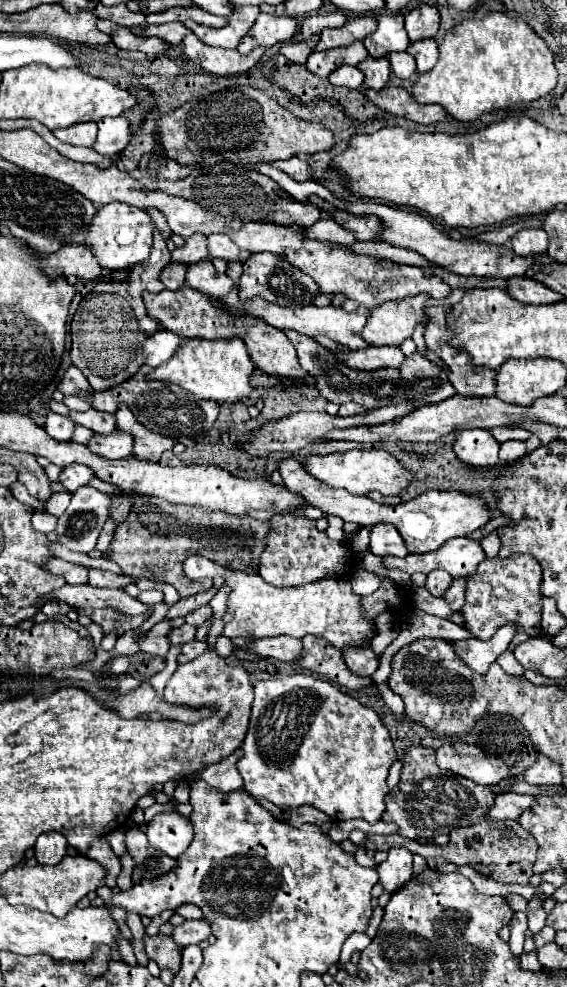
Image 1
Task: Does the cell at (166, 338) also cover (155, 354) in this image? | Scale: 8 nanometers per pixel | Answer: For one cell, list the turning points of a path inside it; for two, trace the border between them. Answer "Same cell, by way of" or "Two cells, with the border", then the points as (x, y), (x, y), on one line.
Same cell, by way of (163, 346)

